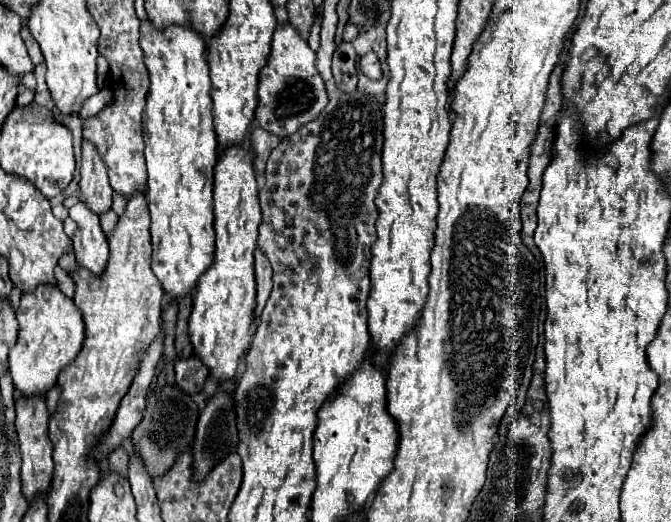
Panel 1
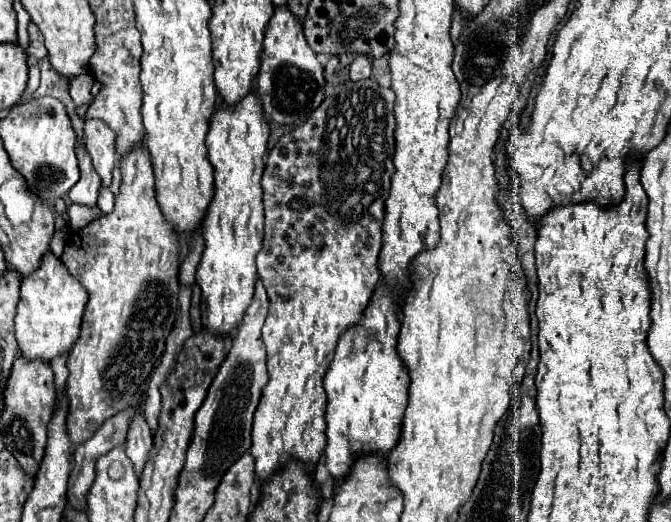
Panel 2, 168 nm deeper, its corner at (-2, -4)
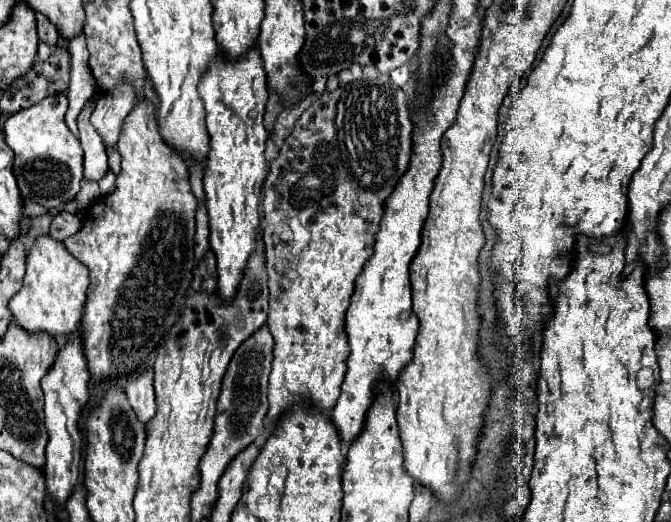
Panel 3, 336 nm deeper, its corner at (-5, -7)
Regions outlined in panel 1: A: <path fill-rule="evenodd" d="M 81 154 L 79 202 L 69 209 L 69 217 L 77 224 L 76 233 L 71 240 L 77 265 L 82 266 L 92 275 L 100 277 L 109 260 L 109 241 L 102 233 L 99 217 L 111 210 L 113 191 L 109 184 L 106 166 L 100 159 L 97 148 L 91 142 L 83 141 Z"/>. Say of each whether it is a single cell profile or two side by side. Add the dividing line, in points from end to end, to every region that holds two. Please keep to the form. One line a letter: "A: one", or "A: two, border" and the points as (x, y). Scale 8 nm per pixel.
A: two, border (79, 201), (89, 209), (98, 217)

